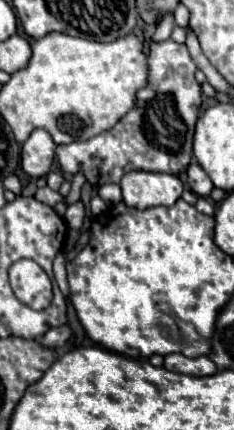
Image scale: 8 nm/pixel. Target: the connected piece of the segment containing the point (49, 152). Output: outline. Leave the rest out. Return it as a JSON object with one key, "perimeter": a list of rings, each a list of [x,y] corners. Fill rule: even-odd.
{"perimeter":[[[34,130],[22,146],[22,170],[32,178],[46,176],[56,156],[56,144],[46,130]]]}

